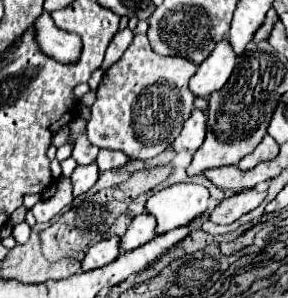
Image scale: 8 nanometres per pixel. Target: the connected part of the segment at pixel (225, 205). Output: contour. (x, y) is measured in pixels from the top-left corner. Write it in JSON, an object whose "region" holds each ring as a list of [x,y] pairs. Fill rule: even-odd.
{"region":[[[254,187],[250,191],[244,191],[244,193],[238,193],[234,197],[228,197],[224,201],[220,201],[220,205],[210,213],[210,221],[218,223],[218,225],[228,225],[228,223],[234,223],[236,219],[240,219],[242,215],[246,215],[248,211],[256,209],[264,197],[266,197],[266,189],[262,187]]]}

